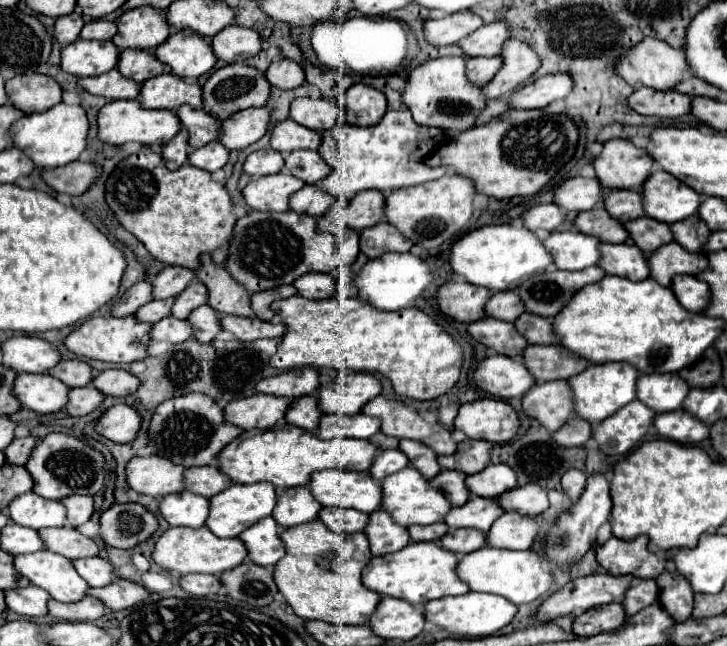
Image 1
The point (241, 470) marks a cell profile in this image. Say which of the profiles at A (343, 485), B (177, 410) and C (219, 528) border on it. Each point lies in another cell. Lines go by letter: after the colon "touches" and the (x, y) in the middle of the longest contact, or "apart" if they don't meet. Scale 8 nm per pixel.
A: touches (335, 468)
B: touches (228, 443)
C: touches (257, 482)

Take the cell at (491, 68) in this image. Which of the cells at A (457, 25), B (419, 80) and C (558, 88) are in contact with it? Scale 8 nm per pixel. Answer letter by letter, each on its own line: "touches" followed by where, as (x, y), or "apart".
A: apart
B: touches (468, 77)
C: apart

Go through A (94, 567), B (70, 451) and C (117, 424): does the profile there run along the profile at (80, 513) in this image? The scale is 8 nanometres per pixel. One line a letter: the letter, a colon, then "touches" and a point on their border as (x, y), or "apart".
A: apart
B: touches (76, 494)
C: apart

